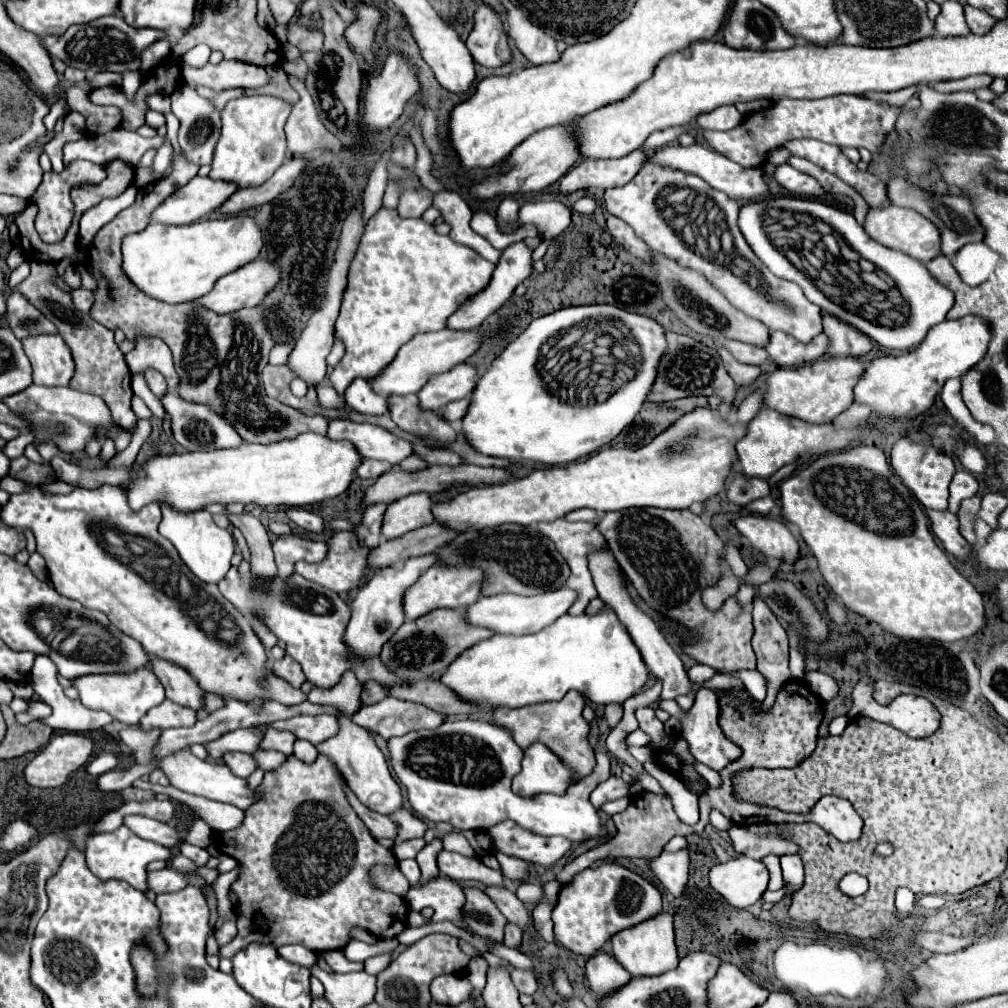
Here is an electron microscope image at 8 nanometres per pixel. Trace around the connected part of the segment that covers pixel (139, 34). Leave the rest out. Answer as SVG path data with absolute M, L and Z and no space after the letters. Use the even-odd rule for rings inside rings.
M108 15L90 21L88 25L72 25L64 35L60 37L46 37L44 47L52 57L62 59L66 65L76 69L88 69L88 73L100 73L100 71L136 71L140 69L140 55L144 49L148 49L152 43L168 39L170 47L176 45L176 39L172 35L166 35L158 29L138 29L128 25L120 15Z

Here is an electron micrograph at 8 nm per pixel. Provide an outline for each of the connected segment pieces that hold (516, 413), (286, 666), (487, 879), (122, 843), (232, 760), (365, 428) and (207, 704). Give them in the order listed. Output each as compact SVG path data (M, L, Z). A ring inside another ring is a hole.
M614 305L564 307L538 317L478 379L460 433L484 455L532 461L540 465L566 465L582 459L608 445L634 421L656 381L658 363L666 349L666 329L660 323ZM592 339L594 347L604 345L602 355L594 351L590 343Z
M286 655L286 657L280 659L280 661L274 661L272 671L274 671L274 675L282 677L284 681L288 681L292 687L300 687L300 685L306 681L300 665L298 665L290 655Z
M440 851L436 855L436 863L438 863L440 873L446 875L448 879L454 879L454 881L478 879L486 885L504 887L502 875L498 871L482 865L482 861L478 861L478 859L468 859L458 853L452 853L452 851Z
M124 825L118 827L116 831L96 833L88 837L88 845L86 845L86 865L98 879L122 879L130 883L134 889L140 889L144 893L148 891L146 865L156 859L170 861L170 857L172 857L172 851L168 847L162 847L148 839L140 839L136 833L132 833Z
M242 751L226 753L224 755L224 763L228 767L232 767L234 775L240 775L240 777L250 777L258 769L256 759L252 755L248 755L248 753L242 753Z
M334 419L334 421L330 421L328 437L330 439L348 439L356 445L356 449L360 451L362 457L390 461L392 465L398 465L402 459L406 459L414 453L412 443L392 435L390 431L386 431L382 427L368 425L368 423Z
M204 693L204 707L202 707L200 715L202 715L202 717L204 717L204 715L210 715L210 713L214 713L216 709L224 707L224 703L226 703L224 697L220 697L220 695L212 695L212 693Z

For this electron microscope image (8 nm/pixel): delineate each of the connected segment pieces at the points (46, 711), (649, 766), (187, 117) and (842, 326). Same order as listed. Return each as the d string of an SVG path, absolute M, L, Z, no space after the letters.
M30 697L26 703L28 703L28 709L24 713L16 715L16 719L20 723L30 723L34 719L46 719L50 715L50 707L44 701L40 701L36 697Z
M644 763L644 769L664 787L664 791L670 795L674 811L678 813L678 817L684 823L693 825L698 822L700 812L698 797L692 795L682 783L678 783L678 779L672 779L670 773L666 773L664 769L660 769L654 763Z
M182 87L174 91L170 97L172 97L172 113L180 121L180 133L178 133L180 149L184 151L184 155L188 155L188 159L196 161L198 165L210 165L216 141L220 137L220 113L208 99L200 97L190 87Z
M822 311L822 325L824 325L824 333L830 339L830 345L826 349L826 355L830 357L838 357L838 355L862 357L872 349L870 337L866 337L856 327L850 327L848 323L840 321L838 317L832 317L826 311Z

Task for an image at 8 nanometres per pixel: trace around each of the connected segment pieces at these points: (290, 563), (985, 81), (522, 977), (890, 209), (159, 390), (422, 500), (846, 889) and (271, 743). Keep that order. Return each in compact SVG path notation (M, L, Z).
M282 535L272 543L274 557L278 563L278 577L288 579L294 575L294 565L298 561L306 563L318 563L326 555L326 543L322 539L306 541L294 535Z
M974 75L968 79L958 79L958 81L948 81L948 83L930 83L930 87L938 91L974 91L980 87L988 87L990 83L992 79L988 79L988 75Z
M514 969L512 971L512 981L514 981L516 989L524 995L534 995L536 989L540 987L536 973L530 971L530 969Z
M888 205L888 207L870 207L864 219L864 231L878 243L890 249L900 249L902 253L928 263L928 259L934 259L940 255L940 231L936 231L934 223L924 219L920 213L898 207L898 205Z
M146 369L146 381L148 381L148 385L150 385L150 389L158 395L158 397L162 397L164 393L166 393L166 379L164 379L164 375L160 373L160 371L156 371L156 369Z
M414 493L390 503L384 515L382 535L386 539L400 537L412 529L432 523L432 497L426 493Z
M846 875L840 883L838 889L846 895L846 897L856 897L860 893L864 893L868 889L868 879L864 879L862 875Z
M268 727L260 749L276 749L276 751L282 751L282 753L292 753L296 739L298 737L292 731L280 731L280 729Z

